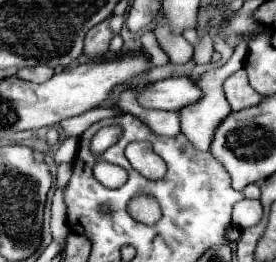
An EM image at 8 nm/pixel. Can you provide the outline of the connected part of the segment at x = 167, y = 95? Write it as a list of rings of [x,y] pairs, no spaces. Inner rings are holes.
[[[167,78],[145,88],[139,96],[141,106],[157,110],[181,110],[201,100],[201,88],[191,78]]]

